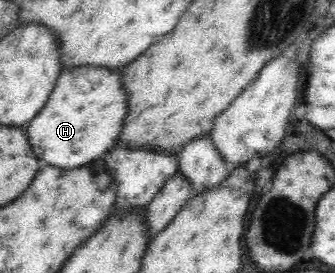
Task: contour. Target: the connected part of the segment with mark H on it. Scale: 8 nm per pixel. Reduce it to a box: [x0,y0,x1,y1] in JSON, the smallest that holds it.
[25,66,127,169]

